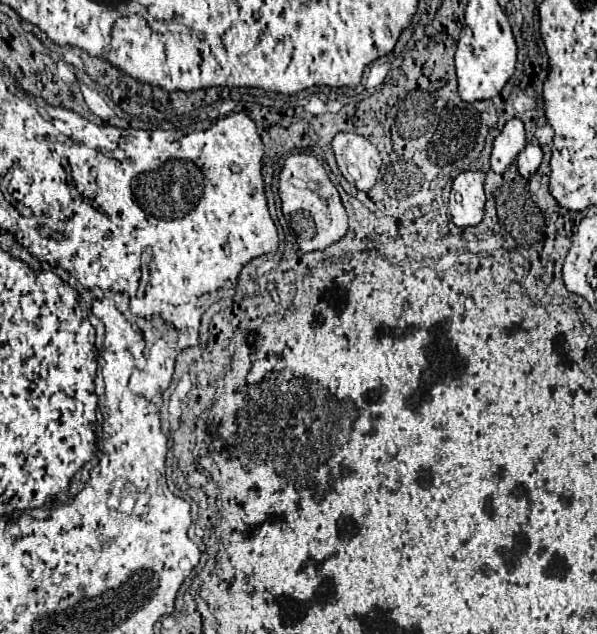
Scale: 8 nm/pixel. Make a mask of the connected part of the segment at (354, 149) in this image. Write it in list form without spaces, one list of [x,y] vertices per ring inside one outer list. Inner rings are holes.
[[[338,133],[332,141],[332,149],[340,173],[352,185],[356,185],[360,191],[374,187],[382,159],[366,137],[360,137],[356,133]]]

